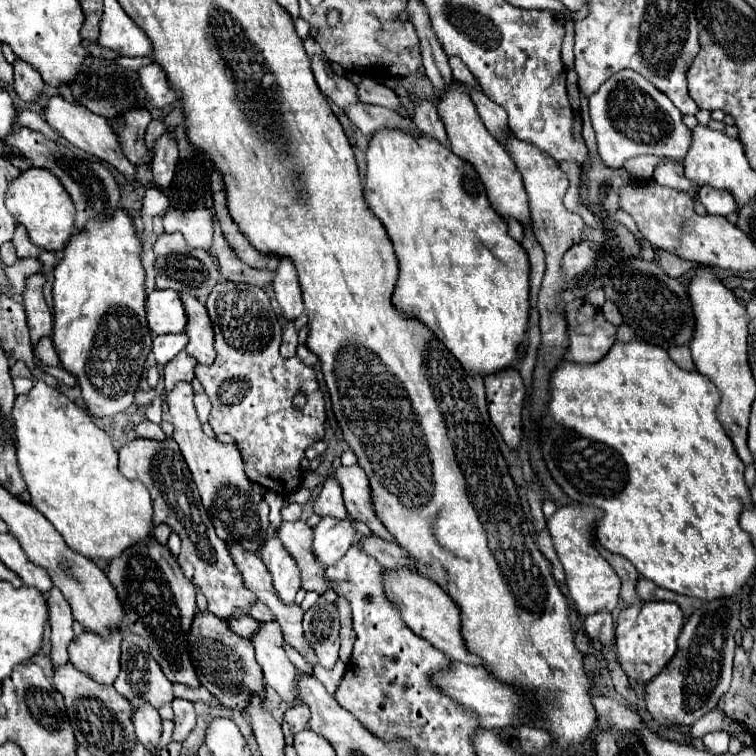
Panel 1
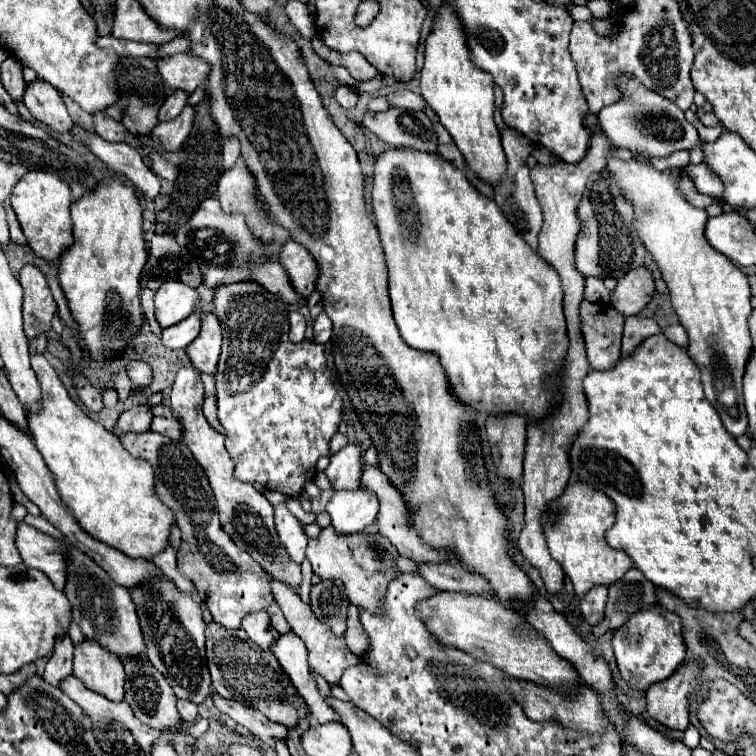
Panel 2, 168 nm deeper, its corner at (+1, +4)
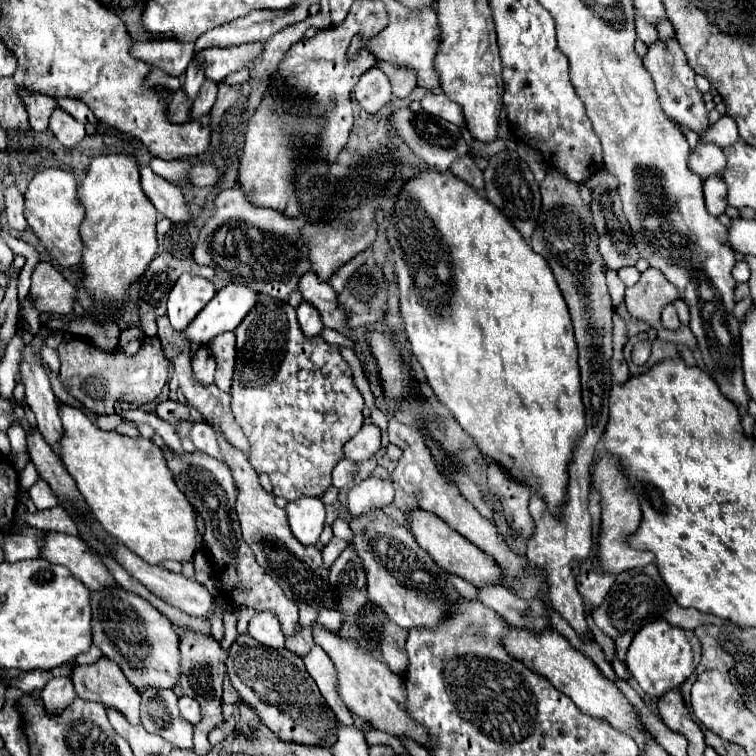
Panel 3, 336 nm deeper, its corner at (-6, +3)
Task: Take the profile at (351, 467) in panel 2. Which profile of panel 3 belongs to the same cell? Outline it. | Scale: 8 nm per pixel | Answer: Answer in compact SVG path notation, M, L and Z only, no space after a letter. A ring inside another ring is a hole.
M375 424L363 426L343 448L343 458L361 464L363 460L371 458L381 446L381 430Z

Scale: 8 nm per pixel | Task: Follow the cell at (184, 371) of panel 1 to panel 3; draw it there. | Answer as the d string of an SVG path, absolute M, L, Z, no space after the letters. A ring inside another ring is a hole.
M109 414L109 416L99 416L99 422L97 422L97 426L101 426L103 430L115 430L119 424L123 424L123 422L127 422L123 416L119 416L119 414Z

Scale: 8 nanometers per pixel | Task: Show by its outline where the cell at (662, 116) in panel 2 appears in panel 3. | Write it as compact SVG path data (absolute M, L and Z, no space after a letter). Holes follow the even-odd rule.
M723 116L719 118L719 122L715 122L711 128L707 128L705 132L699 134L699 142L701 144L715 144L719 148L725 148L725 146L731 146L739 140L739 134L737 134L737 124L733 118L729 116Z

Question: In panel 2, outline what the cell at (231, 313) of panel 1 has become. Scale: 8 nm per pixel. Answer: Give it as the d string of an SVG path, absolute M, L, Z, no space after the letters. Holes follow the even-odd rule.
M254 281L230 283L230 285L224 285L224 287L218 287L214 291L214 313L220 319L220 325L222 325L222 331L224 331L222 355L220 355L218 371L214 375L216 377L216 389L218 389L218 419L226 427L226 449L228 449L230 457L236 463L236 479L246 481L246 483L262 483L266 489L280 491L280 493L284 493L288 497L296 497L296 495L300 495L304 491L304 485L314 479L314 475L316 475L316 461L320 457L328 457L330 455L330 439L338 433L338 425L342 421L344 403L342 403L342 397L336 391L330 367L326 365L324 345L312 343L308 339L300 341L300 343L292 343L288 339L288 307L284 305L284 301L276 299L276 295L268 293L262 285L258 285Z

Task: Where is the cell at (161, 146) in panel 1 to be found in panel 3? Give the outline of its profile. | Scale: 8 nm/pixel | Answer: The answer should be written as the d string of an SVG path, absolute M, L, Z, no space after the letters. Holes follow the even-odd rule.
M205 80L197 100L193 102L193 108L191 108L191 120L197 120L197 118L203 118L209 114L209 110L213 108L215 104L215 96L217 96L217 82L213 80Z

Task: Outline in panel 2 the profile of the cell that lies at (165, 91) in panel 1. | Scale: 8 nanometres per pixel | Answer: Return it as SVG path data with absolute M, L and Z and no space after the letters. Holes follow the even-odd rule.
M178 53L172 57L166 57L158 63L158 71L162 79L172 85L174 89L184 89L192 93L198 85L202 85L208 77L210 63L204 59L198 59L192 53Z

